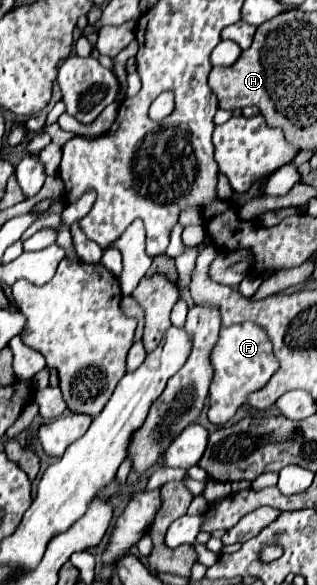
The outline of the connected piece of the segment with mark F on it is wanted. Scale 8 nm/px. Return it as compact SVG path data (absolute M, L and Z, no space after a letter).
M257 323L221 327L219 339L211 351L211 365L213 365L213 379L209 385L207 417L213 425L225 425L227 421L231 421L237 409L247 405L249 395L253 391L263 389L279 369L279 361L273 355L271 341Z

